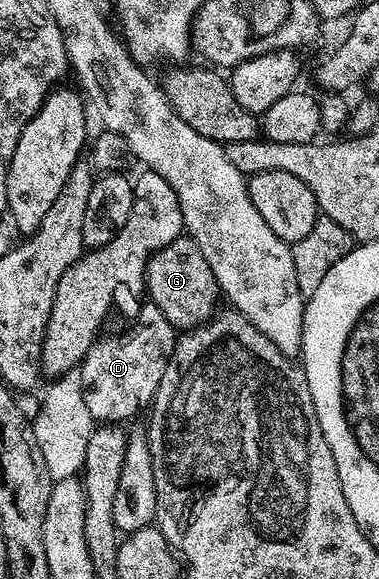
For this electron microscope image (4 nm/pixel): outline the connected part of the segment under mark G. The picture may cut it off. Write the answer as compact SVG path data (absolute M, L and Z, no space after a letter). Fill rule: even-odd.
M189 235L177 237L168 247L157 249L146 264L145 292L150 292L149 300L172 323L175 330L195 329L214 316L219 308L220 290L212 271L208 267L208 259L200 251L200 247Z

